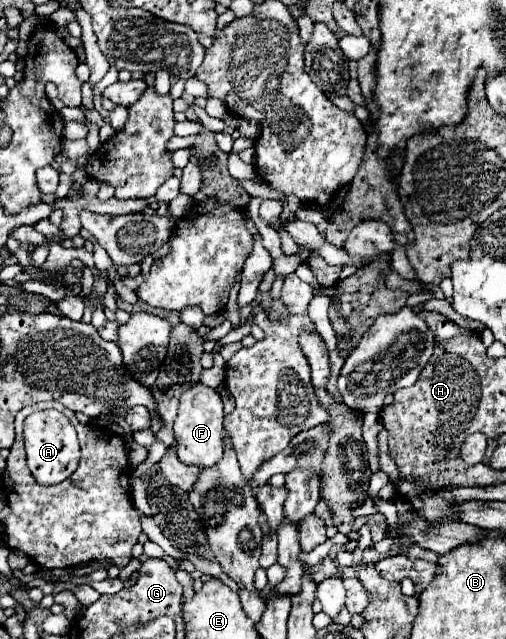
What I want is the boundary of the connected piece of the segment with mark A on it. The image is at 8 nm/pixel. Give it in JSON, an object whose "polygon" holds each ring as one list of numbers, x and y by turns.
{"polygon":[[42,410,34,412,24,422,24,450,26,450,26,462,42,486,54,486,58,482,64,482,64,478,70,478,80,462,80,444,76,438,76,430,70,424,70,420,58,412,58,410]]}

